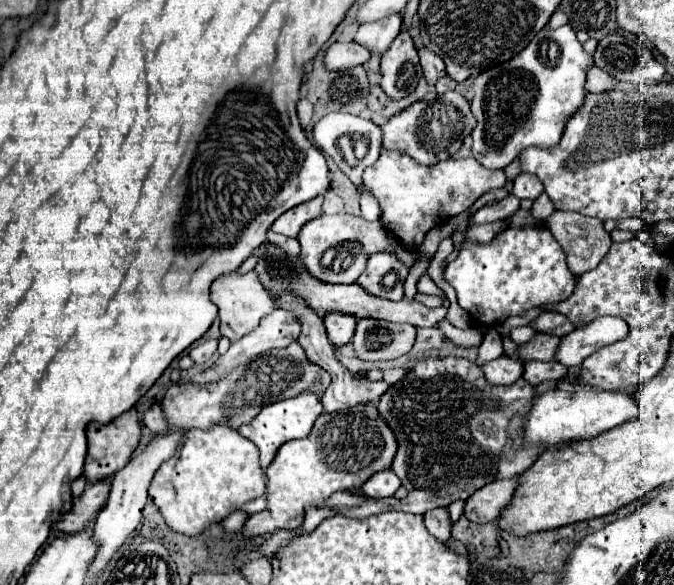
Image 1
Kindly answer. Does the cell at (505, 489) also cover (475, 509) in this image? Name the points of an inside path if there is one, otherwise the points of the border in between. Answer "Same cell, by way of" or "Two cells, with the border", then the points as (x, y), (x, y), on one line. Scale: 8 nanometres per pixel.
Same cell, by way of (486, 508)

